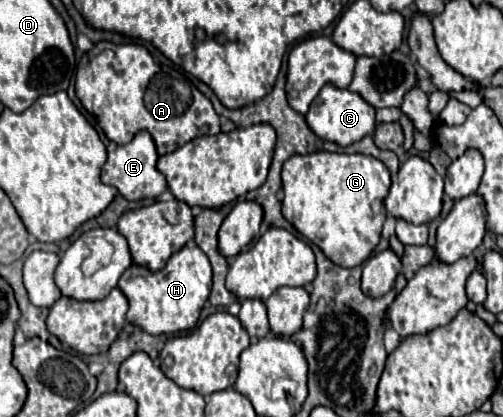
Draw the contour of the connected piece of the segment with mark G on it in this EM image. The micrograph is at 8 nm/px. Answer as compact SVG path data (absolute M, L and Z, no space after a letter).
M314 152L292 156L282 168L282 214L334 264L360 266L380 242L386 220L384 198L390 190L390 172L374 156Z

